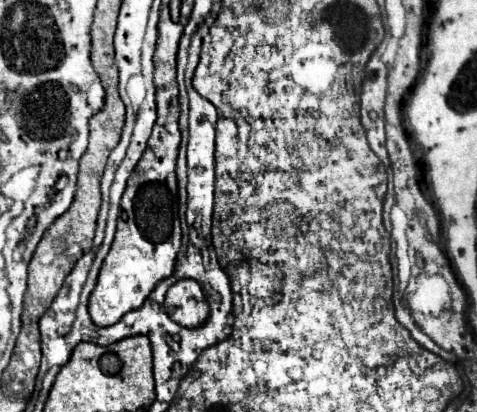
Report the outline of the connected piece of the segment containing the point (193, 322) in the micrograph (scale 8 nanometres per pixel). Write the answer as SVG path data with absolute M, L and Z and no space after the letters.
M180 279L166 291L164 311L178 325L196 327L208 317L208 301L204 301L204 291L194 279Z

